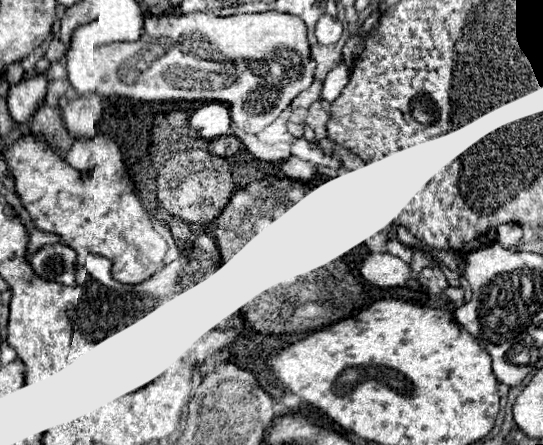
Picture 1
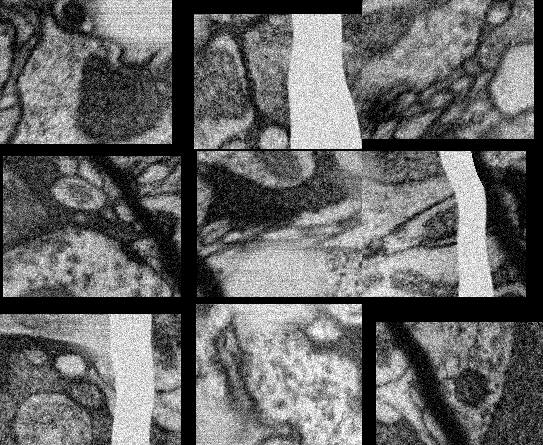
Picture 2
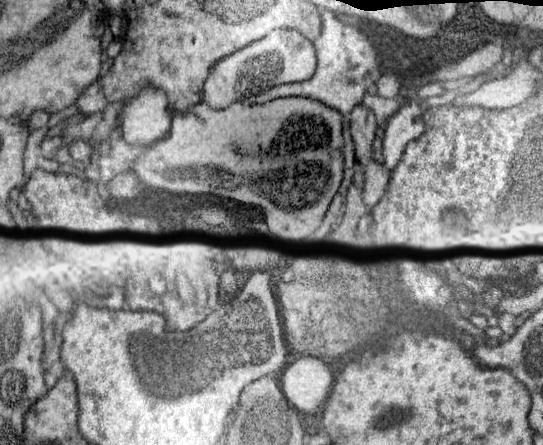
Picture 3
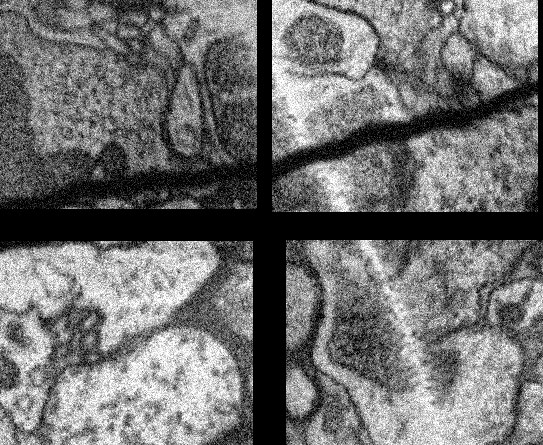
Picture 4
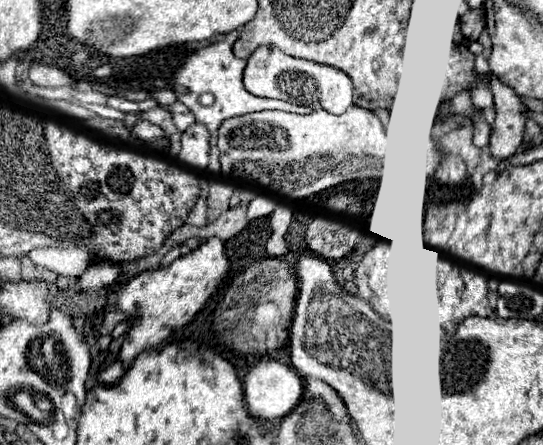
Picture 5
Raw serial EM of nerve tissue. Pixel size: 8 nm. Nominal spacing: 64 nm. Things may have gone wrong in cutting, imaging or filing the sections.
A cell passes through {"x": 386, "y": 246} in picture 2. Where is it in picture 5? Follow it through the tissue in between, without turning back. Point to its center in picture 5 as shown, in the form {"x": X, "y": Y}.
{"x": 269, "y": 74}

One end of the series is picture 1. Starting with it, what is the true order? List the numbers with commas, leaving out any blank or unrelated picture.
1, 2, 3, 5, 4

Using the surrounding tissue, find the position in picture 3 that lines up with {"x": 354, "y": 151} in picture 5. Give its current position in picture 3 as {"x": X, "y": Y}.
{"x": 203, "y": 159}

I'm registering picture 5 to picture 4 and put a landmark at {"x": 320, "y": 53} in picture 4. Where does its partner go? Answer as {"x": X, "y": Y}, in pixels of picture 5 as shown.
{"x": 305, "y": 96}

